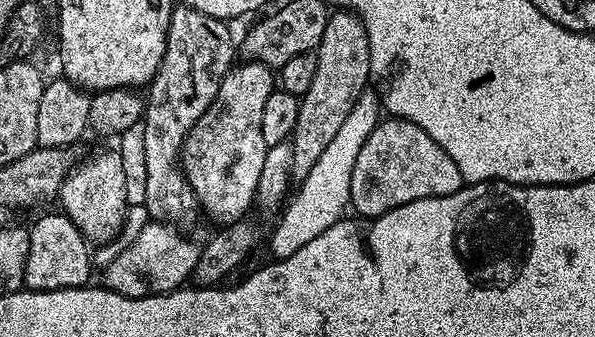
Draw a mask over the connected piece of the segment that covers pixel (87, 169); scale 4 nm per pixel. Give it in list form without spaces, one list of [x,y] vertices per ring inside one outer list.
[[[97,151],[78,162],[63,181],[60,210],[83,233],[90,244],[109,243],[125,223],[125,202],[129,199],[129,175],[117,151]]]

